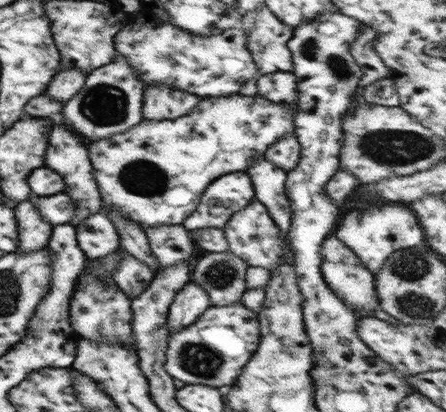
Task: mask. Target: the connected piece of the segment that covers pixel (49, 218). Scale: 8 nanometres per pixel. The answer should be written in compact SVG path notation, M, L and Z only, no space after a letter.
M56 193L52 196L34 196L31 201L36 210L40 212L42 218L52 226L66 224L72 220L77 206L71 198L64 198L64 193Z

